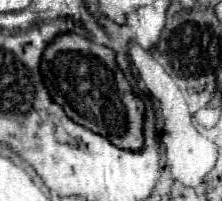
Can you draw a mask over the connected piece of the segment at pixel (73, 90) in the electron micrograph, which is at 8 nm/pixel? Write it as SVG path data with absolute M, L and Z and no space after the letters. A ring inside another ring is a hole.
M62 32L46 46L40 72L50 98L60 104L76 124L106 136L116 148L140 152L144 148L144 102L132 92L130 82L116 64L116 52L90 42L74 32Z

